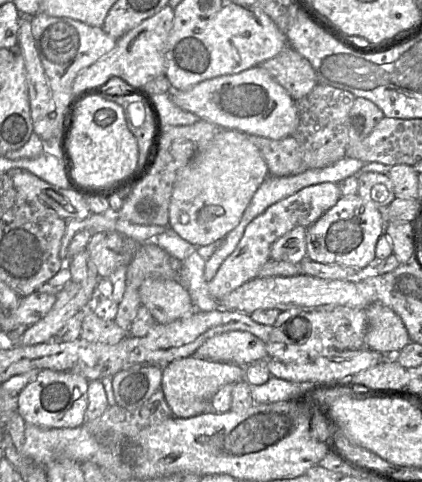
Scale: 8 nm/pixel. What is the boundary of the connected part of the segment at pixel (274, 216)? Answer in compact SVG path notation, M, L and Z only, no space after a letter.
M325 182L307 186L269 206L249 222L235 250L224 260L216 275L208 282L210 295L218 301L242 284L258 277L261 267L270 260L270 249L274 241L297 226L308 228L333 207L340 197L338 184Z

